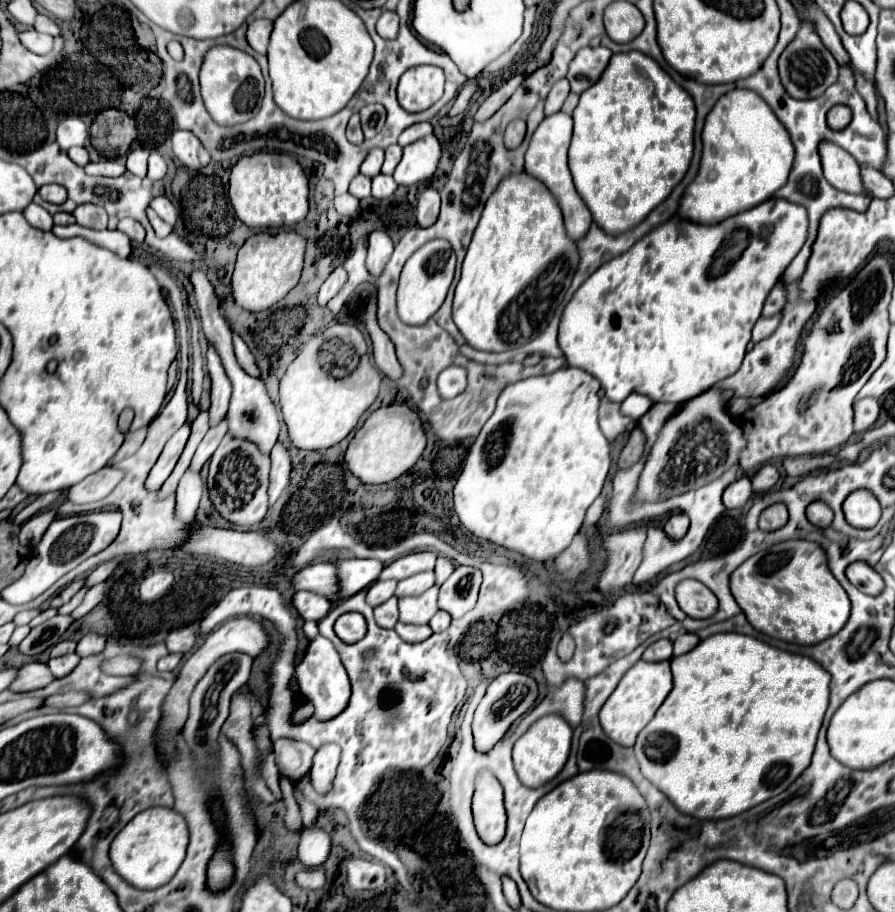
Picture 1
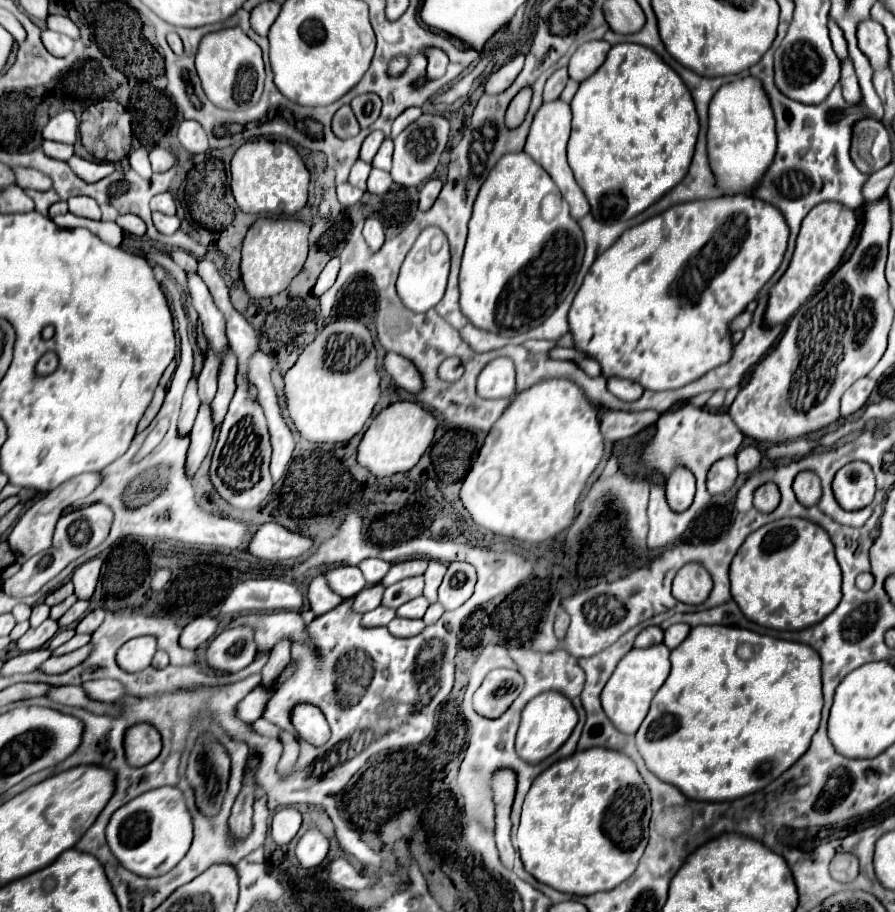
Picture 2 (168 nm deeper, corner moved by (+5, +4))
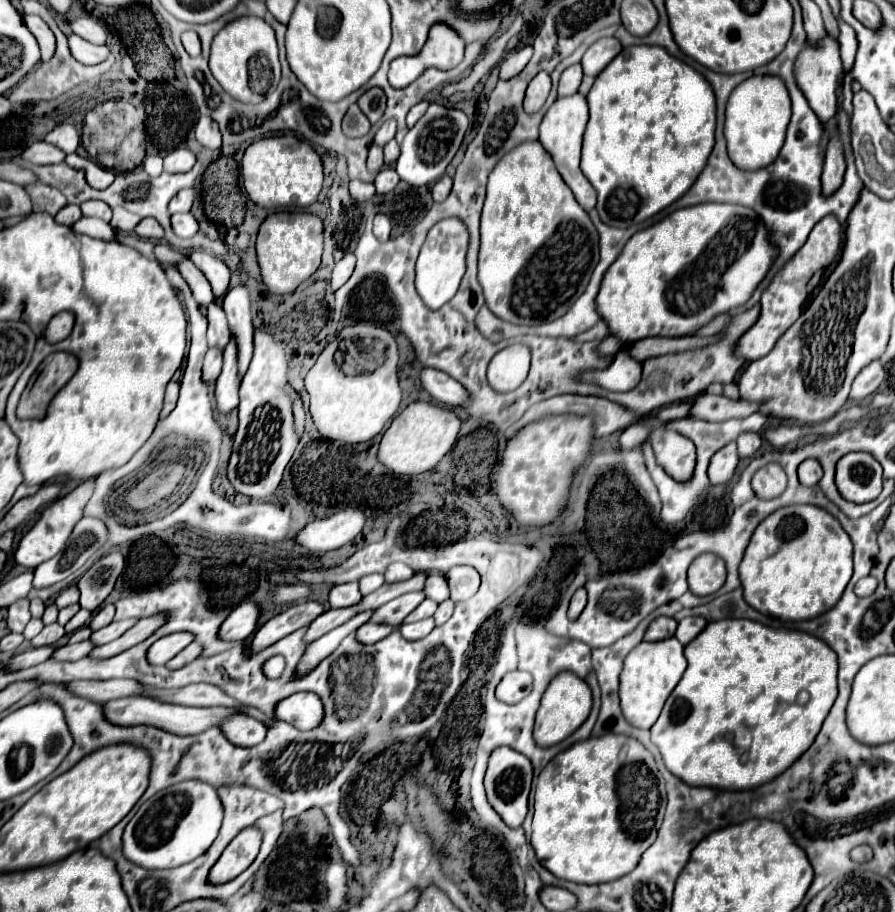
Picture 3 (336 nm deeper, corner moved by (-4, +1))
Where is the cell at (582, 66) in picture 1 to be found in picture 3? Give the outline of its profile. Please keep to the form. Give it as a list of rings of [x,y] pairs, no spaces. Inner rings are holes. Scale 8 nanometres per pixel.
[[[603,37],[603,39],[597,39],[589,49],[587,53],[583,55],[581,63],[583,63],[583,73],[585,75],[593,75],[597,77],[619,53],[621,53],[621,43],[615,39],[615,37]]]

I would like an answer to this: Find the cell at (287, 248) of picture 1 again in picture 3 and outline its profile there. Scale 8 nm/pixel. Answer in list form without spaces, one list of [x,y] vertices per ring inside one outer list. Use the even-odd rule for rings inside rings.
[[[279,211],[267,215],[257,235],[257,259],[263,283],[271,293],[293,293],[321,265],[323,253],[323,221],[311,213]]]

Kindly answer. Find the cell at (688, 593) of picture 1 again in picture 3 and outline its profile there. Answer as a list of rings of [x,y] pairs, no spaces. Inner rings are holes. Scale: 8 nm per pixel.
[[[703,553],[689,567],[689,589],[695,595],[711,595],[723,587],[725,577],[725,561],[715,553]]]

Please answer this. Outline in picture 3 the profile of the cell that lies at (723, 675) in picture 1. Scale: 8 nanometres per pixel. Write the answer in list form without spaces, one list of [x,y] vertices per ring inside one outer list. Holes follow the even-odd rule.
[[[751,619],[711,621],[701,631],[701,635],[697,635],[697,641],[691,641],[685,647],[685,657],[689,661],[687,671],[685,671],[683,679],[679,681],[679,685],[669,695],[657,723],[651,727],[651,741],[659,747],[667,769],[673,775],[681,777],[687,785],[743,791],[743,789],[751,789],[751,787],[757,787],[761,783],[771,781],[773,777],[783,773],[793,761],[797,761],[801,757],[801,753],[805,753],[809,749],[809,745],[815,741],[815,737],[817,737],[817,733],[823,725],[823,719],[827,717],[827,713],[829,713],[829,709],[831,709],[831,705],[837,697],[837,655],[819,637],[811,637],[809,633],[803,633],[803,631],[793,631],[793,629],[783,629],[783,627],[767,627],[767,625],[763,625],[759,621],[751,621]],[[801,691],[809,693],[807,703],[799,703]]]

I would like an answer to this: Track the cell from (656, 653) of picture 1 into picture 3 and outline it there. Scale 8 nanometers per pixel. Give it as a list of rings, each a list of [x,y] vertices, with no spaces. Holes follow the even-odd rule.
[[[657,617],[645,631],[645,641],[663,641],[675,635],[677,621],[673,617]]]

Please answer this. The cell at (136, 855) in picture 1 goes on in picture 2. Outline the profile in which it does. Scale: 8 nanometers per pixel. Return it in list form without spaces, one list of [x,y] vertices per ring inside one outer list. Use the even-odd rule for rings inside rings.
[[[164,786],[130,800],[112,814],[106,826],[106,840],[110,852],[126,870],[144,878],[164,876],[186,856],[192,842],[192,818],[182,792]]]

